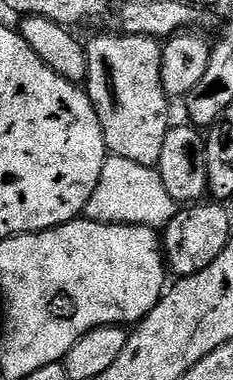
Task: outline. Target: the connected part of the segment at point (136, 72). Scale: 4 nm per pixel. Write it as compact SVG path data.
M96 36L87 41L88 78L86 91L92 99L94 110L100 119L104 141L109 153L122 158L130 158L130 162L138 162L138 166L156 168L162 158L162 142L166 142L166 134L170 127L168 121L168 103L170 97L162 84L161 41L153 36Z

